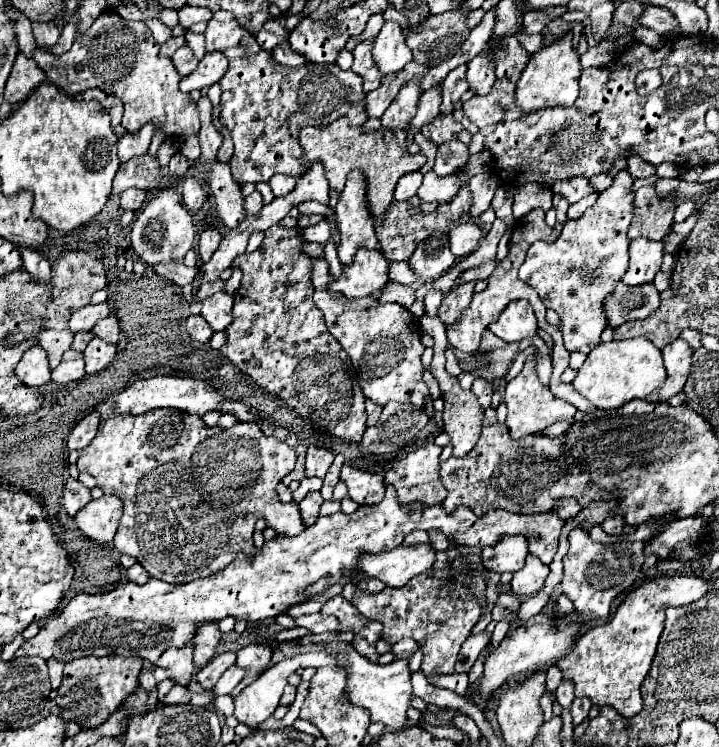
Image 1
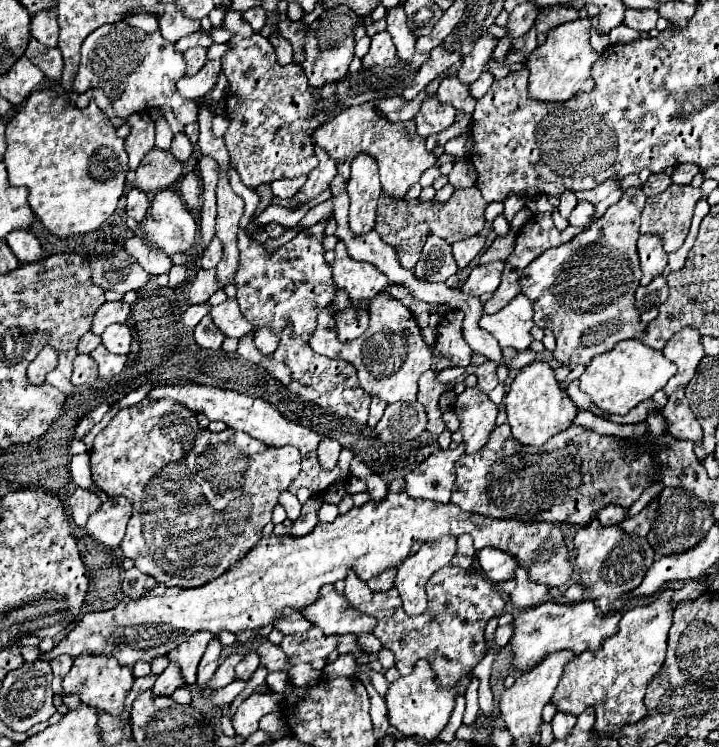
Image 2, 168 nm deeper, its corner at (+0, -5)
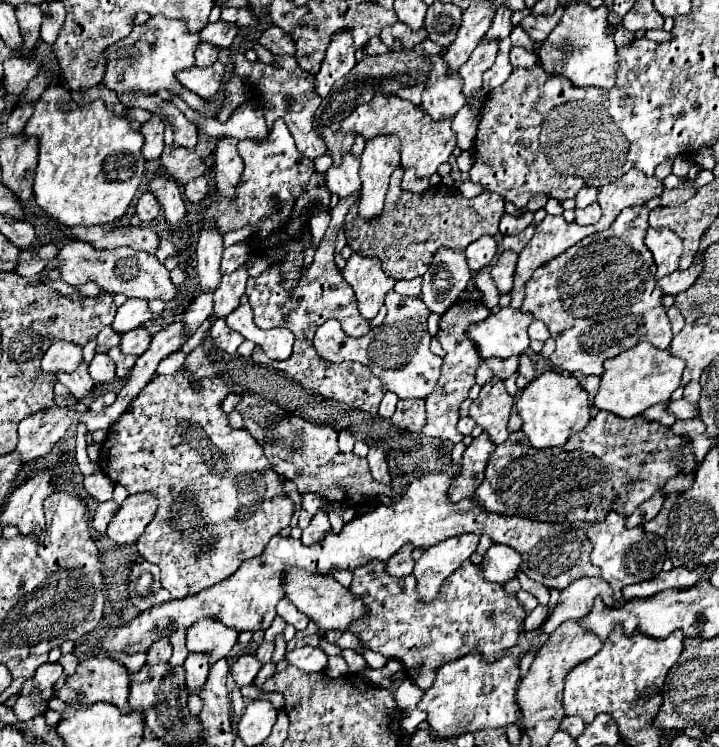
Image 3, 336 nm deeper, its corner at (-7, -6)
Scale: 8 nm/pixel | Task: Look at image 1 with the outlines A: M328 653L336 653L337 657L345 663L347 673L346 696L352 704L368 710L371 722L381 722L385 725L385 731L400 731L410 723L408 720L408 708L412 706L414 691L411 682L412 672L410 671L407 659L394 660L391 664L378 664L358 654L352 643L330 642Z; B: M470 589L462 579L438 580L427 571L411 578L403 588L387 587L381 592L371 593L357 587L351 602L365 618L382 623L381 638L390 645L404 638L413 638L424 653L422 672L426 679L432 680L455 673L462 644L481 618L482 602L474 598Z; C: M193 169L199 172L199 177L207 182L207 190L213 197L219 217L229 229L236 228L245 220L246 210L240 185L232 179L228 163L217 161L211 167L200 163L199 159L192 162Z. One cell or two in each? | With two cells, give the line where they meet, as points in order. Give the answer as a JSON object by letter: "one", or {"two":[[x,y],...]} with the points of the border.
{"A":"one","B":"one","C":"one"}

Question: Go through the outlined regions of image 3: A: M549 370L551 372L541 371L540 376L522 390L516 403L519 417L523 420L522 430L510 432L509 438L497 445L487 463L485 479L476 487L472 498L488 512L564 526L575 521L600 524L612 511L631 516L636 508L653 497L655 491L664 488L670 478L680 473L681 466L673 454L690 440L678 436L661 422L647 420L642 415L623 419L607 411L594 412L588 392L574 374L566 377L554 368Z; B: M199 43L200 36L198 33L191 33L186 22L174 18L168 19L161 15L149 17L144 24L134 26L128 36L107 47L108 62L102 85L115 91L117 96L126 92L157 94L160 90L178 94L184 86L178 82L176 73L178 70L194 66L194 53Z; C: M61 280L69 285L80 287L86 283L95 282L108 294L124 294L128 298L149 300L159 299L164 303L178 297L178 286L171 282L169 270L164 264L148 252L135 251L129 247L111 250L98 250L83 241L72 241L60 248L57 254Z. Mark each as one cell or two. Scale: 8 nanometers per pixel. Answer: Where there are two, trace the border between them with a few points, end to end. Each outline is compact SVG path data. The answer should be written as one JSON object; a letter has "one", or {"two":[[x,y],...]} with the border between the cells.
{"A":{"two":[[593,411],[586,424],[581,429],[574,431],[562,445],[536,448],[521,431]]},"B":"one","C":"one"}

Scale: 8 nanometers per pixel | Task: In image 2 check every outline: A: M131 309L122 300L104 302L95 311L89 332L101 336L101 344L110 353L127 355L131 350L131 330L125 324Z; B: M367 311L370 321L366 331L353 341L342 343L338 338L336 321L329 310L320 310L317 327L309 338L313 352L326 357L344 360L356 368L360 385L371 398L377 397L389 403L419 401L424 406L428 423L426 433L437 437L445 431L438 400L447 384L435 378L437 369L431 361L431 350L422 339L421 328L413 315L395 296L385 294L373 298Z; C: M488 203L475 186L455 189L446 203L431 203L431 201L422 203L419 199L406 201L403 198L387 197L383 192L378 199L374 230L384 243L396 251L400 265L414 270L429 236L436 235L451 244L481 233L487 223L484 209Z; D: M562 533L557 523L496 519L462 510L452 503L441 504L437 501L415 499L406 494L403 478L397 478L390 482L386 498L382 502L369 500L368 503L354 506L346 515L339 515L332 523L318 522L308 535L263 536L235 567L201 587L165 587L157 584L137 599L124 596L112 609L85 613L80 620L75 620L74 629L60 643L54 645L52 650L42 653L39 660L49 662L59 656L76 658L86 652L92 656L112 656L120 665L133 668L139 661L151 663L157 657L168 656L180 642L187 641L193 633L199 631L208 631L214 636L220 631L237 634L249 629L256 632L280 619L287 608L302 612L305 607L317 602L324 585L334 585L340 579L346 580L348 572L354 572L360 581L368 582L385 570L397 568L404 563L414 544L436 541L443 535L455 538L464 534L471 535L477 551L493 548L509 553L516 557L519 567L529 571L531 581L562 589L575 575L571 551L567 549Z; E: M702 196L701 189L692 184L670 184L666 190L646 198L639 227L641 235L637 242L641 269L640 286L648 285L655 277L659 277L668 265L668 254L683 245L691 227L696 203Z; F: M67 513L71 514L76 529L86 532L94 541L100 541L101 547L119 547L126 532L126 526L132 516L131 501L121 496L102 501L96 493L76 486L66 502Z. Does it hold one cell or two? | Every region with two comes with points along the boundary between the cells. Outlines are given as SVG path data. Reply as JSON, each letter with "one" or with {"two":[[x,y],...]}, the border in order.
{"A":{"two":[[124,324],[110,324],[101,335]]},"B":{"two":[[433,365],[417,381],[417,399]]},"C":"one","D":"one","E":{"two":[[641,234],[655,233],[667,254]]},"F":{"two":[[103,502],[86,520],[82,529]]}}

